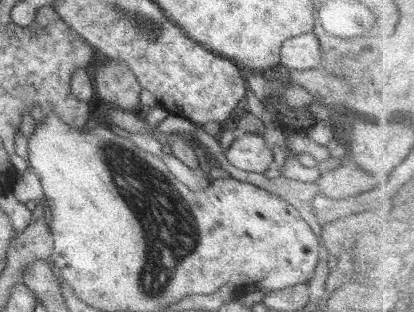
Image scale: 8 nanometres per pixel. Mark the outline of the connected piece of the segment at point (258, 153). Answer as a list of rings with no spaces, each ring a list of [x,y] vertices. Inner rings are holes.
[[[254,133],[235,138],[224,153],[231,165],[251,173],[267,171],[274,161],[271,146],[263,140],[263,136]]]

